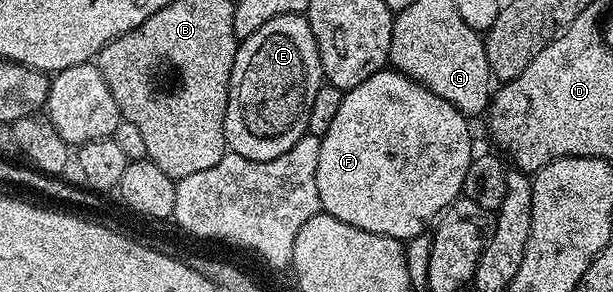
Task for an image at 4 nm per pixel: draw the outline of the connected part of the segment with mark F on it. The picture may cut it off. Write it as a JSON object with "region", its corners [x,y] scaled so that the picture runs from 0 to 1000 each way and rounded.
{"region":[[[638,229],[618,236],[604,271],[561,318],[538,449],[522,473],[515,623],[524,719],[545,750],[558,750],[558,764],[571,764],[571,777],[661,832],[692,795],[693,808],[718,733],[757,658],[760,586],[767,586],[773,534],[763,428],[765,404],[728,339],[708,325],[708,312]]]}

